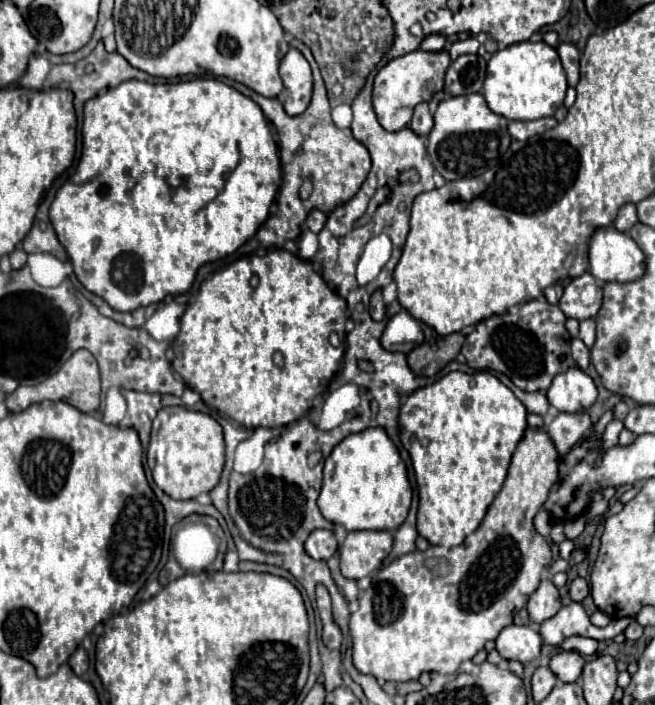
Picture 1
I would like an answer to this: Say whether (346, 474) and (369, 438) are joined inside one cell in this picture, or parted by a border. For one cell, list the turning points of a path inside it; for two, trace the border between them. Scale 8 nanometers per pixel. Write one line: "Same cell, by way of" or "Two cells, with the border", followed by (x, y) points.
Same cell, by way of (347, 476)

